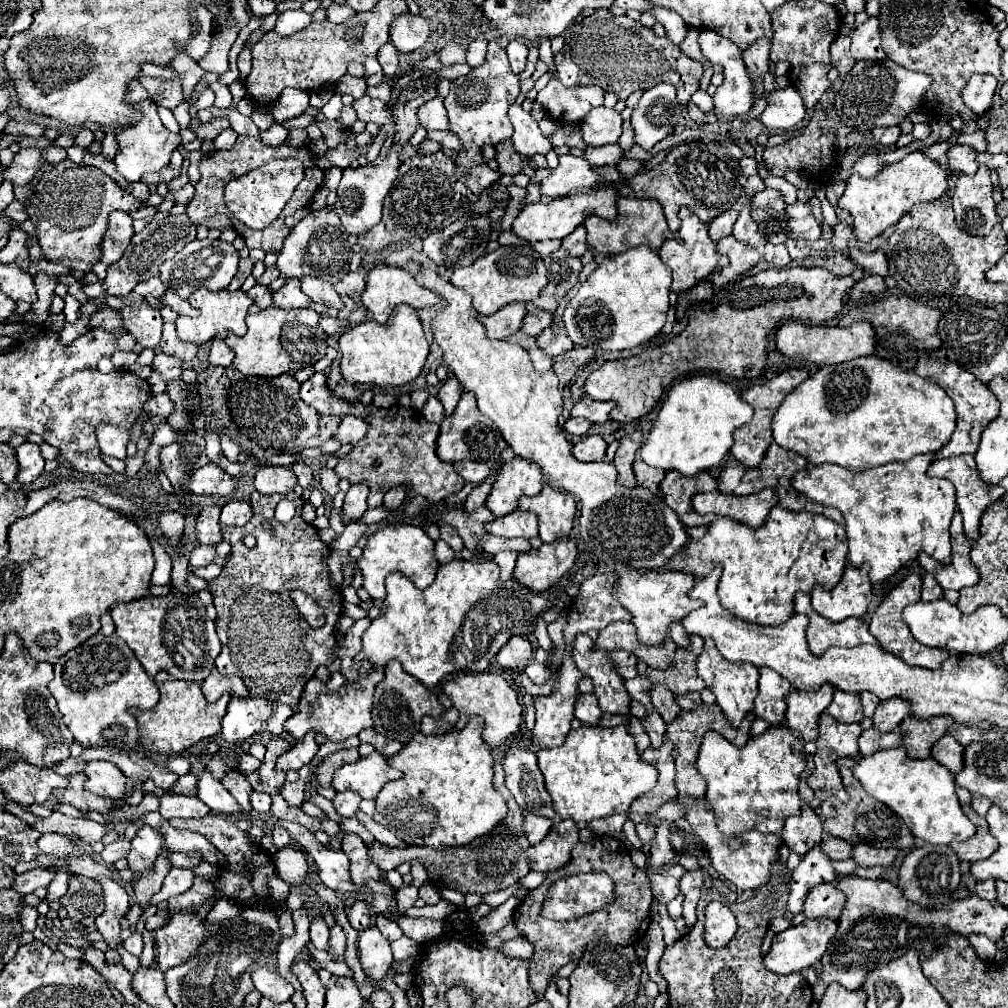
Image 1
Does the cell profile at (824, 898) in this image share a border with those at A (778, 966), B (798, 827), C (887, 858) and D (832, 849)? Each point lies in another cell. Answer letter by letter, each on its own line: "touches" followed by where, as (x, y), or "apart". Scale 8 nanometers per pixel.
A: touches (823, 917)
B: apart
C: apart
D: apart

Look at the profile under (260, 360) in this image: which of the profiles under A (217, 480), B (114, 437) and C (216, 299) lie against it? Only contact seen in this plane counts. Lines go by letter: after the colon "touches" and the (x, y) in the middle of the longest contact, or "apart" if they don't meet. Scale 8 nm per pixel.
A: apart
B: apart
C: touches (246, 328)

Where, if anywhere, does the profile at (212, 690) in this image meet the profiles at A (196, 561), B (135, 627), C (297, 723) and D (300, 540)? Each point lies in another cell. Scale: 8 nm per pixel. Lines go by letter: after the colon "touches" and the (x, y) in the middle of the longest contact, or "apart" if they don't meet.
A: apart
B: touches (207, 676)
C: apart
D: touches (234, 675)

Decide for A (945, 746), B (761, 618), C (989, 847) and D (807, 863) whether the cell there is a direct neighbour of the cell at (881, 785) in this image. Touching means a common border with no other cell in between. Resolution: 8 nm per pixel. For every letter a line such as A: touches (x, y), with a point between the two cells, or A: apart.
A: touches (943, 765)
B: apart
C: touches (973, 825)
D: apart

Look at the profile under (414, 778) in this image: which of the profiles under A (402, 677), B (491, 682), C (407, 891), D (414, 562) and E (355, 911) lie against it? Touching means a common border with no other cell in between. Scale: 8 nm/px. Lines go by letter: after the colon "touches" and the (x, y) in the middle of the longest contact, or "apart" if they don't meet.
A: touches (411, 738)
B: touches (482, 729)
C: apart
D: apart
E: apart

